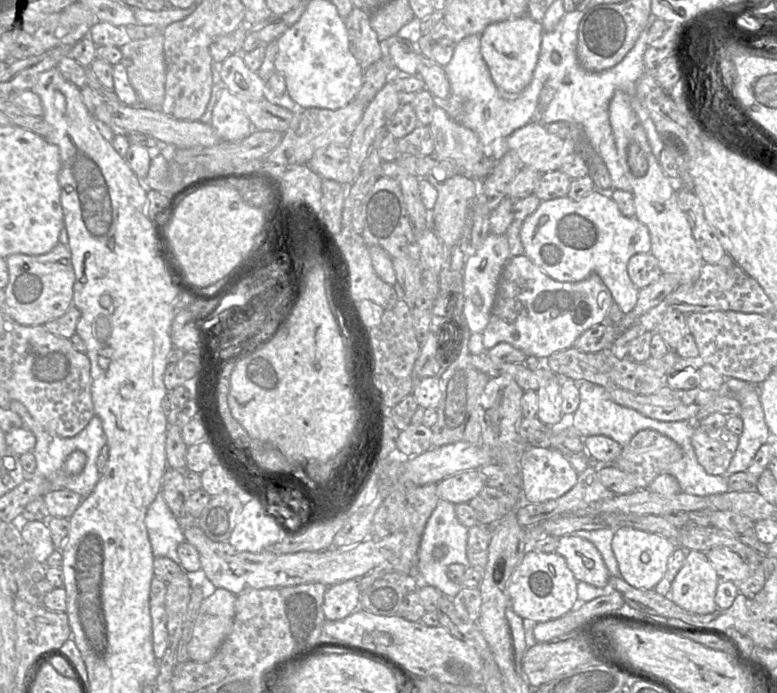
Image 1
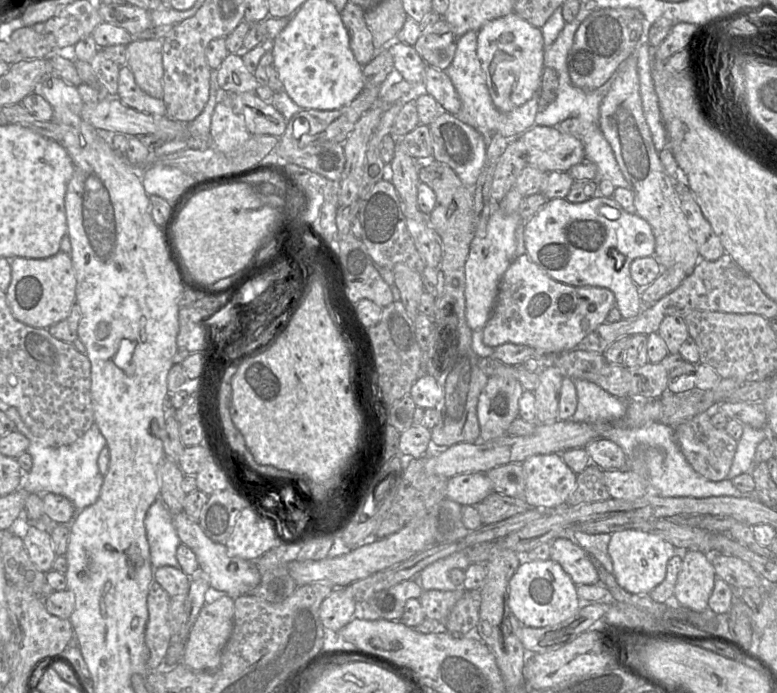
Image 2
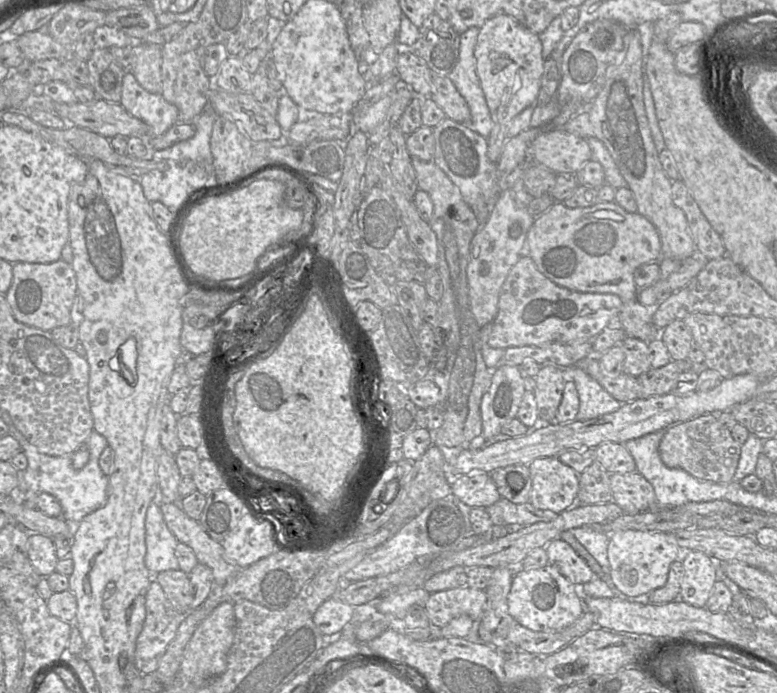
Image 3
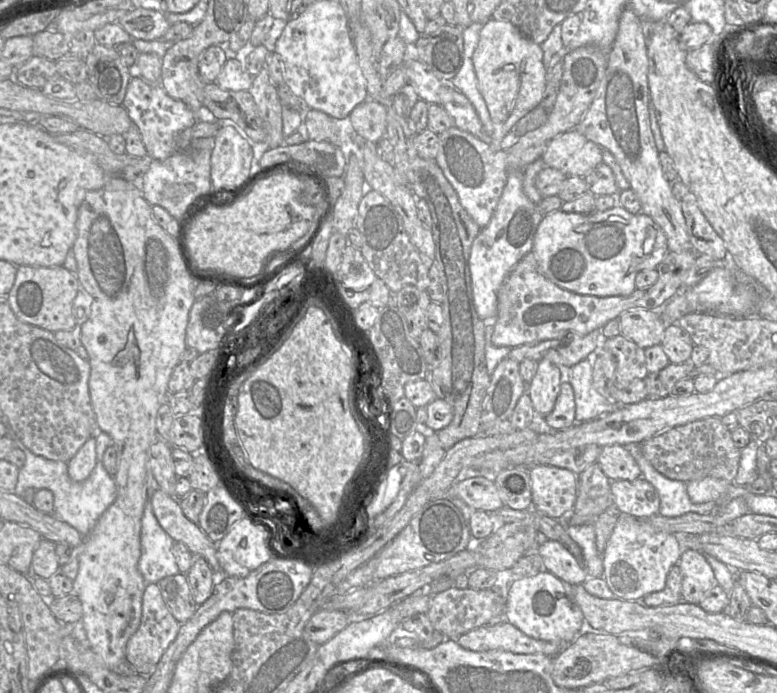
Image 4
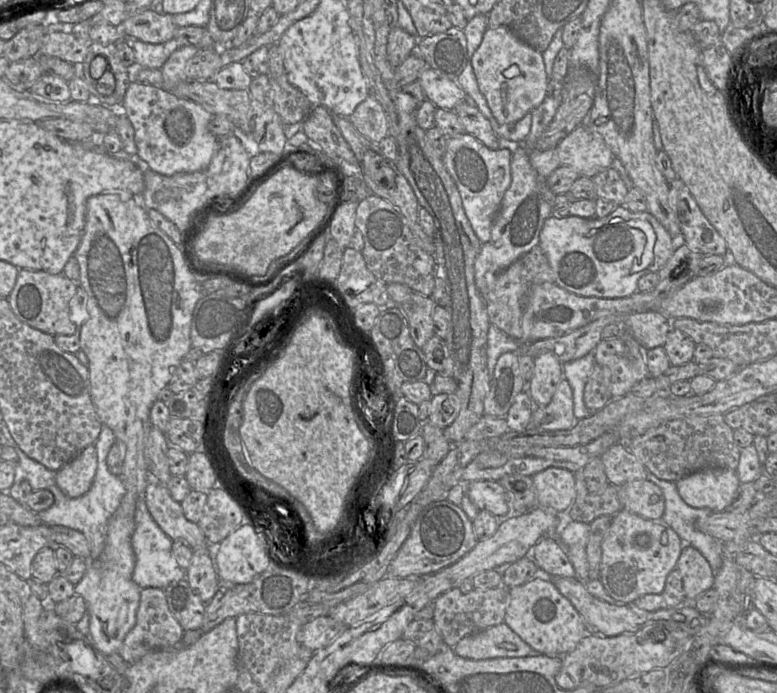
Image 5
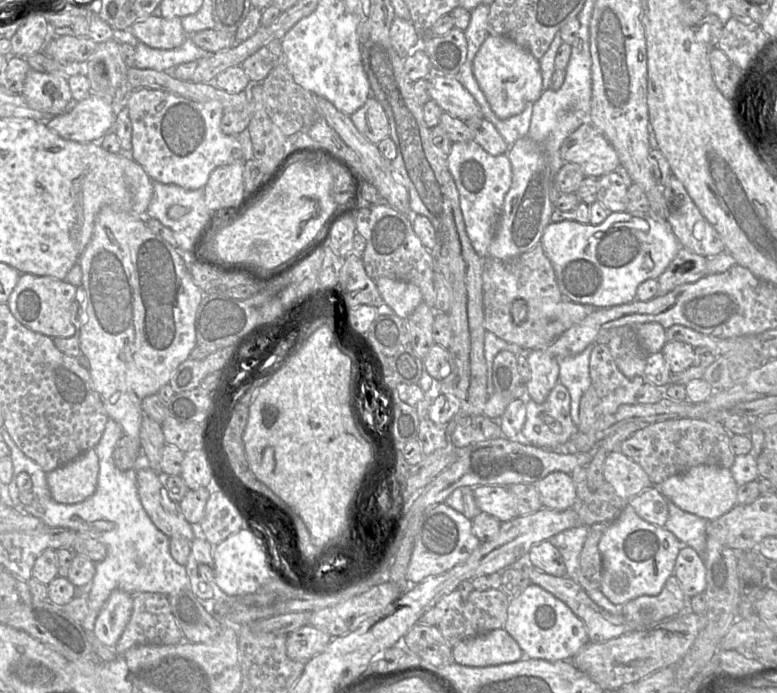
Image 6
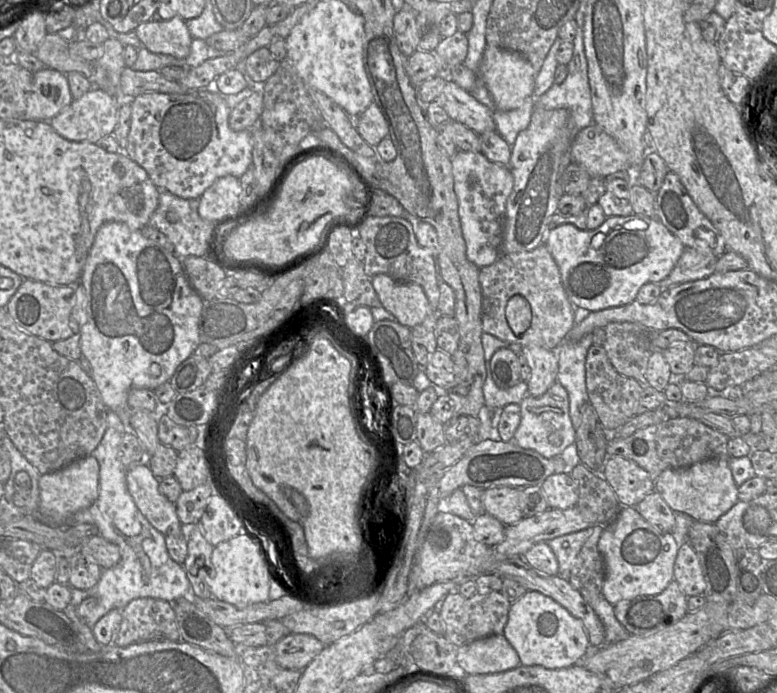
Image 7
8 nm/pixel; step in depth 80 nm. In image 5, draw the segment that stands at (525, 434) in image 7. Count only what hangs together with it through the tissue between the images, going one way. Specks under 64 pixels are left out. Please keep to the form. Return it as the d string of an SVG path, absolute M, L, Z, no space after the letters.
M562 379L547 406L540 407L533 403L529 428L539 432L568 430L579 421L574 416L573 407L571 386Z

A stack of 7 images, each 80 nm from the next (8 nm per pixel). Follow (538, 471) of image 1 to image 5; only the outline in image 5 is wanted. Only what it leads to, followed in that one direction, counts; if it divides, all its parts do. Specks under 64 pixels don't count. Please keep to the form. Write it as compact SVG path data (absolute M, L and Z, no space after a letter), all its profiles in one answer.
M549 467L532 476L538 506L556 513L569 510L576 498L574 473L565 468Z

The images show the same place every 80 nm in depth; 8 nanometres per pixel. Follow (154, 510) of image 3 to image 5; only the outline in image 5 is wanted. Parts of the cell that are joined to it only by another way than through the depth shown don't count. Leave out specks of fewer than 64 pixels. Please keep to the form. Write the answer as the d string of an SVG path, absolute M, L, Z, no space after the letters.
M140 497L136 503L135 529L131 543L136 559L132 579L141 589L148 587L164 589L171 583L186 578L186 571L178 565L173 555L173 540L157 525L147 508L144 497Z

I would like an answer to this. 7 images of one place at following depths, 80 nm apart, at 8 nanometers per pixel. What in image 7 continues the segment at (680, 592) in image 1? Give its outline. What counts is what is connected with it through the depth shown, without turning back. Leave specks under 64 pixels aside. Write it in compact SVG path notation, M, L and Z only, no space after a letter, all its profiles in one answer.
M688 542L679 548L674 563L674 580L687 597L703 595L705 591L706 582L699 558Z

